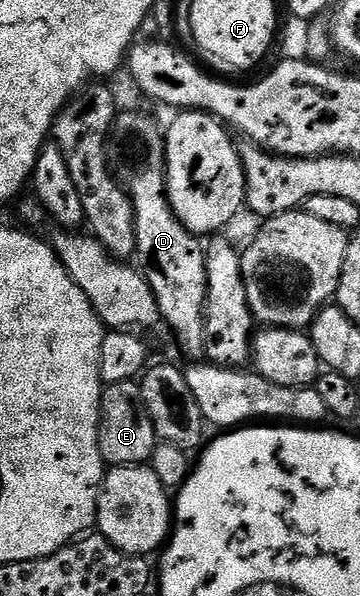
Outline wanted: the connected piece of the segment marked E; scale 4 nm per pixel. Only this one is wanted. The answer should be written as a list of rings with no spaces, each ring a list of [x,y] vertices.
[[[135,379],[104,386],[103,405],[99,409],[99,448],[104,464],[111,467],[138,467],[150,464],[157,436],[153,421],[139,402],[139,383]]]

